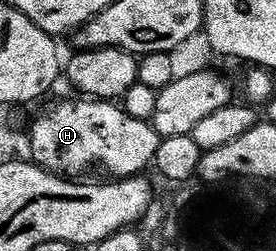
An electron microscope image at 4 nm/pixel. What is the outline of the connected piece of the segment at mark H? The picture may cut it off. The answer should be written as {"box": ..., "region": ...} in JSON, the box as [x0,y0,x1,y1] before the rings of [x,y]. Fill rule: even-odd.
{"box":[30,100,160,176],"region":[[[111,100],[79,101],[59,102],[32,120],[30,161],[52,174],[99,165],[111,176],[139,176],[154,163],[160,136],[148,119],[129,116]]]}

